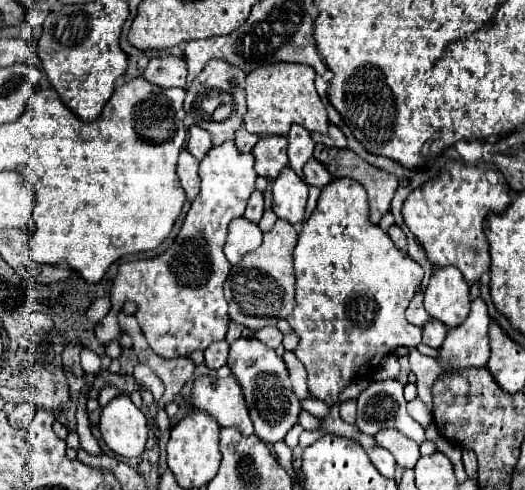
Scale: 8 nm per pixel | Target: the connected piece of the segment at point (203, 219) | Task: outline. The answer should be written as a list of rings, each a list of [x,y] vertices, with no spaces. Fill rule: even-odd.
[[[230,140],[212,146],[200,162],[200,180],[200,192],[190,206],[176,242],[156,258],[124,262],[120,266],[110,296],[112,310],[94,327],[100,344],[105,345],[119,337],[121,330],[117,316],[126,300],[138,304],[136,318],[140,328],[150,348],[160,356],[188,356],[194,350],[206,350],[212,342],[226,336],[230,318],[222,284],[230,272],[230,262],[222,248],[230,220],[244,214],[250,190],[256,186],[254,156],[250,152],[238,152]]]

